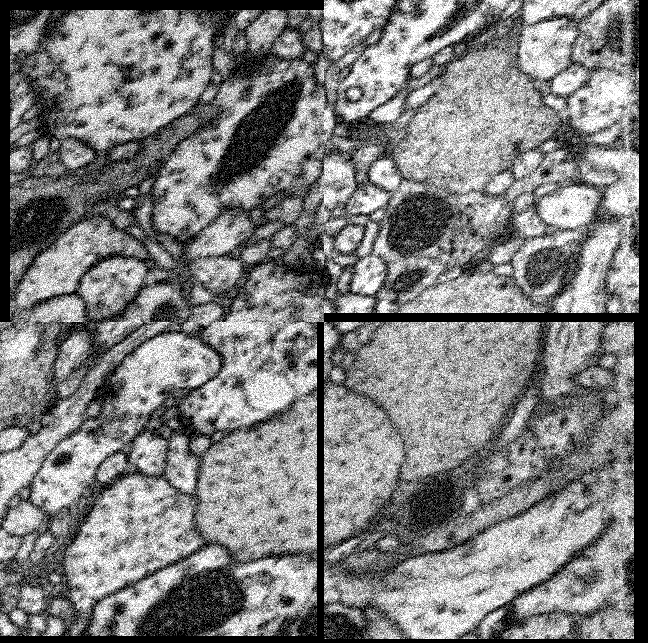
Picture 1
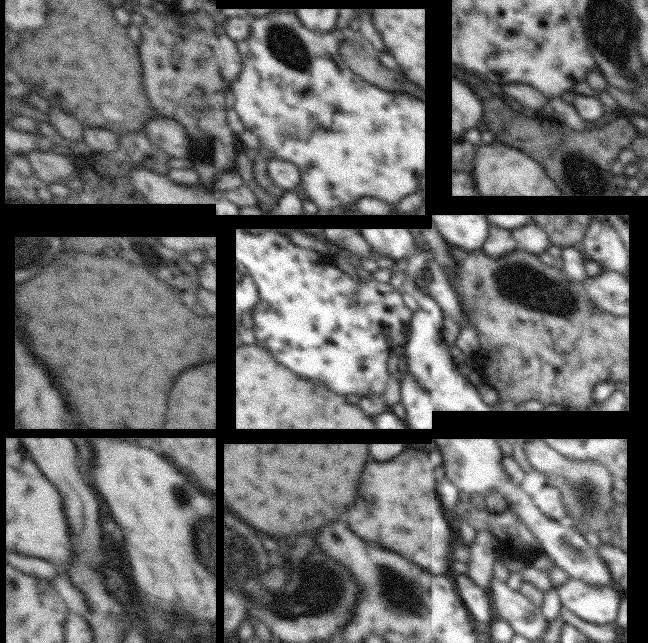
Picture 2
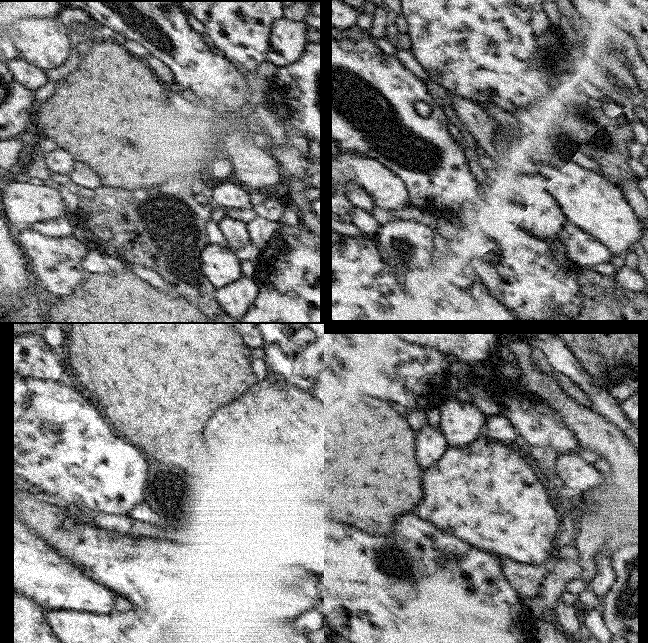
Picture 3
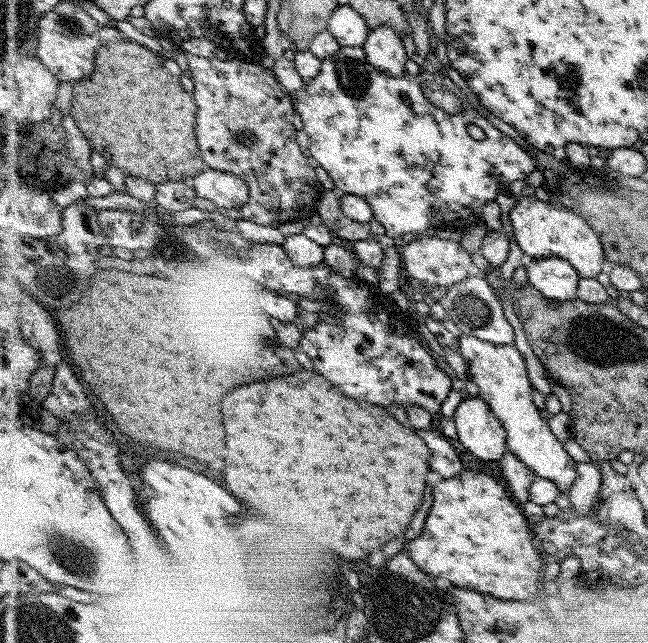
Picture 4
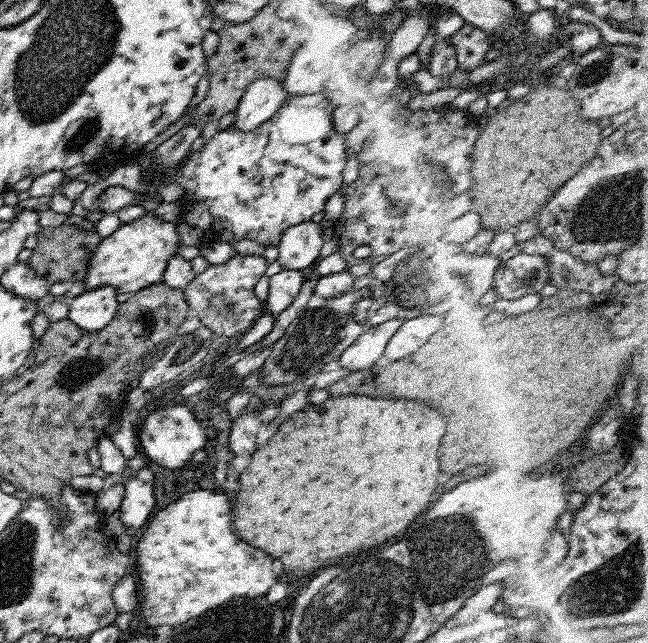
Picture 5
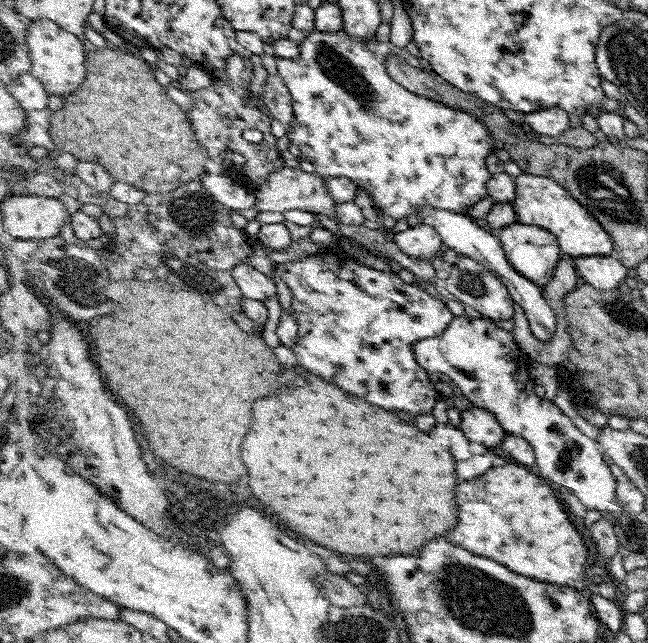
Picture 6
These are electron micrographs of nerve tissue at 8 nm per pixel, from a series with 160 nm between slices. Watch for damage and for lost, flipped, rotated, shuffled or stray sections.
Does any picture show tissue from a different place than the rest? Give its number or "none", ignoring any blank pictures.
none

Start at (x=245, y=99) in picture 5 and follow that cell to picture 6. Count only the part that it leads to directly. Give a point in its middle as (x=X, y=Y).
(x=361, y=15)

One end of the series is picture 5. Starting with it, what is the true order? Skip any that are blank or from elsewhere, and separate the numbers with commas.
5, 4, 2, 6, 1, 3

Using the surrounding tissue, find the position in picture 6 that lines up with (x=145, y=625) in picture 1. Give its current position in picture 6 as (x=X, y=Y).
(x=519, y=617)

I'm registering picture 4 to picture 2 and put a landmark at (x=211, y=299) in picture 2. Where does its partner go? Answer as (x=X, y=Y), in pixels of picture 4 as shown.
(x=267, y=321)

